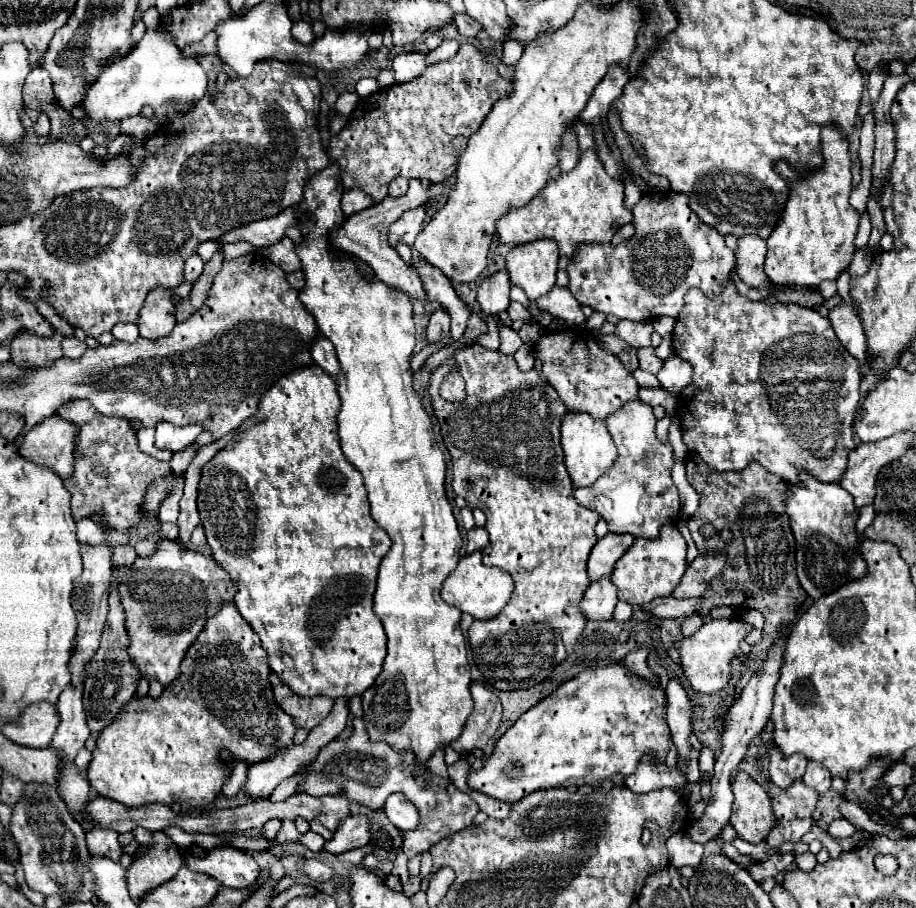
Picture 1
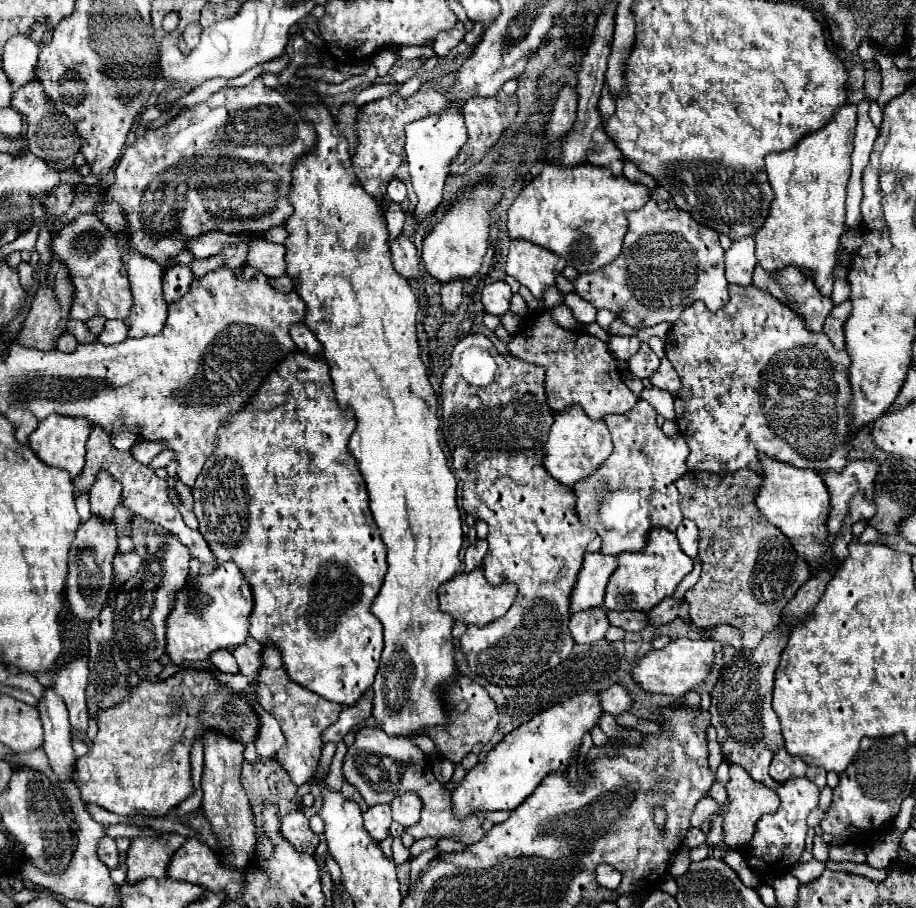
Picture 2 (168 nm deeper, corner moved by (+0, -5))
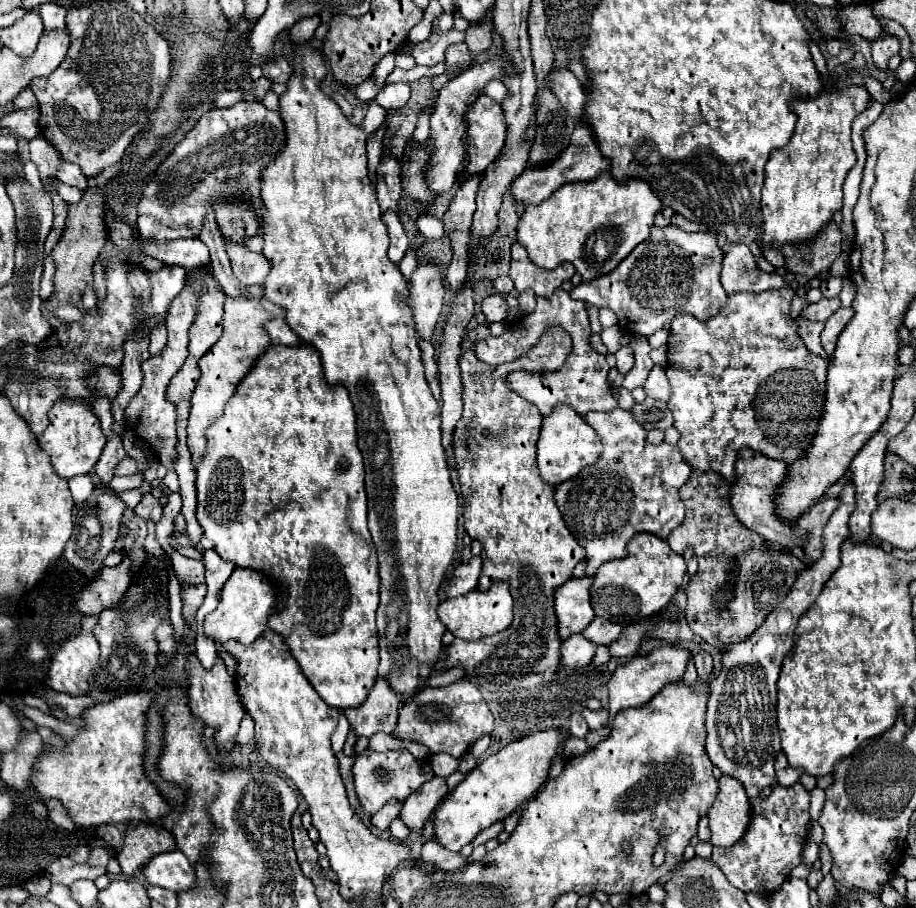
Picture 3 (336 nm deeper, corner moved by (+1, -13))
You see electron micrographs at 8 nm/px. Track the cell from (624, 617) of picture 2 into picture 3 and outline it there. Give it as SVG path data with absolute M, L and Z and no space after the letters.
M595 618L587 628L585 628L585 636L597 644L611 644L615 642L615 638L619 638L619 634L623 632L623 626L615 624L615 622L607 622L603 618Z

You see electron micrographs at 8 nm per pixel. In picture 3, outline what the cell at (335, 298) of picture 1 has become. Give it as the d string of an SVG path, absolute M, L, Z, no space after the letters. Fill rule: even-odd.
M311 16L299 20L291 28L291 40L301 48L295 56L301 60L295 60L295 74L287 82L287 92L279 98L279 114L287 128L287 144L275 162L261 172L261 198L265 204L263 220L259 220L265 236L263 254L267 254L273 264L263 288L267 300L287 308L287 324L291 330L303 342L309 342L319 350L329 386L345 386L349 390L357 414L359 450L365 462L369 530L379 554L379 676L389 676L391 690L403 694L405 702L413 698L431 676L443 650L441 636L447 628L441 624L435 610L439 606L439 588L443 586L457 552L459 502L451 484L445 448L441 446L439 404L429 390L419 358L419 336L409 306L407 280L387 258L387 226L383 226L381 208L367 176L365 138L367 132L379 128L387 120L387 110L373 100L373 104L369 104L367 124L359 128L353 126L343 116L341 108L319 90L319 82L327 74L327 68L321 56L307 46L307 40L313 36L317 26L319 16ZM411 656L431 656L431 664L421 664L417 660L401 664L403 676L399 676L401 670L395 670L395 664L403 662L399 658Z

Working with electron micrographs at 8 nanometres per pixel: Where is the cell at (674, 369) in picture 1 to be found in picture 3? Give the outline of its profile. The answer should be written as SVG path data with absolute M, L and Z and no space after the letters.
M653 366L647 382L645 382L645 392L649 398L655 398L655 400L661 400L661 402L667 402L671 398L671 386L667 382L667 376L665 376L665 366Z

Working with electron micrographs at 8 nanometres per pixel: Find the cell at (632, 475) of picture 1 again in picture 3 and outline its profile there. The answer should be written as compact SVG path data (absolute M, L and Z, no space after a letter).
M615 408L611 412L589 412L585 420L599 434L603 442L603 454L593 466L583 468L575 478L559 484L555 488L555 500L563 514L563 520L567 522L567 528L587 552L587 574L595 574L601 564L627 556L627 542L639 532L649 532L667 540L671 530L677 528L685 518L685 506L679 500L677 490L687 482L691 468L687 466L687 462L683 462L677 446L671 446L667 442L661 442L657 446L649 444L647 430L643 430L643 426L639 426L639 422L631 418L631 410Z

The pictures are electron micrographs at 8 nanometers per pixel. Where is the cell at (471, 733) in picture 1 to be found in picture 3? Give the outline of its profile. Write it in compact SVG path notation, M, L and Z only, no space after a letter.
M461 678L445 688L423 688L399 710L399 722L393 732L399 740L413 740L431 748L433 754L445 752L453 758L461 758L473 742L493 732L493 714L475 684Z

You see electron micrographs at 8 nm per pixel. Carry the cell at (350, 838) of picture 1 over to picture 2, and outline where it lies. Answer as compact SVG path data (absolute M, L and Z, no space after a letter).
M378 804L364 812L364 826L376 842L382 842L388 836L386 832L388 832L390 824L392 824L390 804Z

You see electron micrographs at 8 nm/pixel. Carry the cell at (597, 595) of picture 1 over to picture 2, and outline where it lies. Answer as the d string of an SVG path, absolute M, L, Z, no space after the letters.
M604 608L584 610L580 614L572 614L568 630L576 644L590 644L602 640L608 630L608 620L604 620Z

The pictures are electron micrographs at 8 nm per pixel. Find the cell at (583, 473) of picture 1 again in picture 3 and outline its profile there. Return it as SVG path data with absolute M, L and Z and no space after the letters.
M557 406L549 416L543 418L541 436L537 442L537 468L547 484L557 486L557 482L575 478L585 466L595 464L601 452L603 444L599 436L571 406Z

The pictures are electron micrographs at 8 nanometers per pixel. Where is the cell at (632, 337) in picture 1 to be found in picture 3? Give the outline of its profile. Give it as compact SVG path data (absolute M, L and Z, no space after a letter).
M621 346L617 352L615 352L615 358L617 358L617 370L619 372L629 372L631 366L633 366L633 350L631 346Z

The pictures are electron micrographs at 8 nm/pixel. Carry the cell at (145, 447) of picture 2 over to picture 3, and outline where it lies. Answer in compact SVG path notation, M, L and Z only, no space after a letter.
M125 456L119 462L119 466L115 468L115 476L131 476L131 474L137 474L137 466L139 466L139 462L135 458Z

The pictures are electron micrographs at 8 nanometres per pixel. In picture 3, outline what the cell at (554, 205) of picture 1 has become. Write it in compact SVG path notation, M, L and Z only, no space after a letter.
M601 174L591 182L571 182L563 188L555 190L547 200L539 206L525 206L525 212L517 224L517 240L529 252L531 262L539 268L553 270L563 262L571 262L575 270L581 274L583 282L599 278L611 272L639 242L649 236L649 228L653 226L653 216L661 210L659 198L653 194L647 182L637 178L627 182L617 182L611 174Z

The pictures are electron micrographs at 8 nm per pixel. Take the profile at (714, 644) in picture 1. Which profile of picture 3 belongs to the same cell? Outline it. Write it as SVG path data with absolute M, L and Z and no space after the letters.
M661 646L661 648L651 650L647 656L635 656L631 662L617 666L617 670L613 672L613 676L607 684L609 686L609 700L611 700L611 704L609 704L611 716L615 716L619 710L625 710L625 708L645 706L667 684L679 682L685 674L685 668L687 668L687 662L691 656L693 656L693 652L687 648Z

